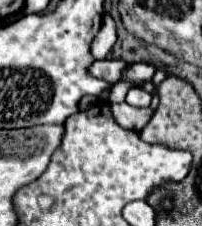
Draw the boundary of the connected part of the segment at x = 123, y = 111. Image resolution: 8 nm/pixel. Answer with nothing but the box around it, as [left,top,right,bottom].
[111,103,153,131]

